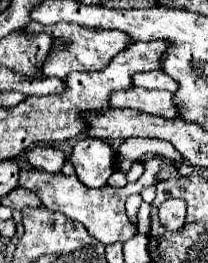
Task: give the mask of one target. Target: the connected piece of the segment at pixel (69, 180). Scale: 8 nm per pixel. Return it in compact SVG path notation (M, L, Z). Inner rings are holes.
M153 156L151 160L145 162L145 172L139 178L139 182L128 183L123 188L103 186L97 190L87 188L83 182L79 182L77 176L49 174L49 172L41 172L35 168L23 168L19 186L33 190L49 210L63 212L67 218L81 222L89 230L89 234L93 234L99 242L115 244L115 242L127 242L129 238L133 238L133 234L137 234L137 226L133 222L129 222L129 218L125 214L125 198L131 194L139 194L143 188L156 184L157 172L161 170L161 166L163 166L163 158Z

